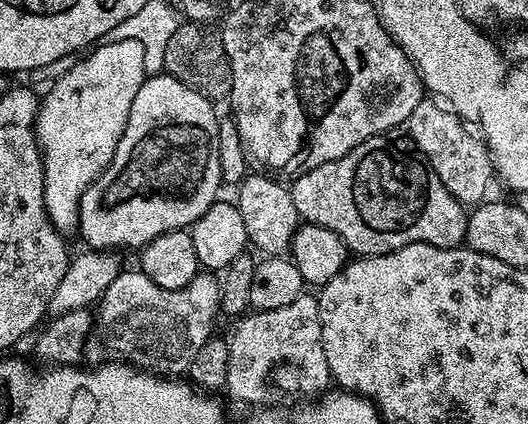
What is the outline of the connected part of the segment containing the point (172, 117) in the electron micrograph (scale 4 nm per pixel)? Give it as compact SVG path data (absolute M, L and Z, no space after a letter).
M164 73L148 76L139 85L115 157L111 157L107 169L81 198L77 222L86 248L116 252L121 249L117 247L146 247L163 233L192 228L195 220L203 217L212 203L218 202L217 190L222 190L223 184L219 169L219 115L213 112L213 107L210 99Z

